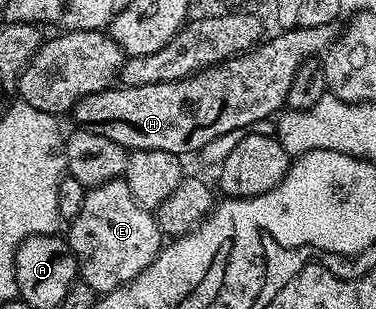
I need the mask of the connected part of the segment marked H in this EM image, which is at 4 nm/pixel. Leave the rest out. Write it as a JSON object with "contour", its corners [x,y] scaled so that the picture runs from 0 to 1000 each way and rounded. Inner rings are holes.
{"contour":[[[896,74],[835,87],[785,84],[734,107],[739,113],[729,126],[707,123],[670,165],[649,165],[622,191],[604,191],[548,230],[521,230],[495,256],[367,282],[303,275],[282,294],[242,301],[197,340],[189,382],[205,395],[197,401],[207,414],[274,430],[274,443],[295,443],[306,469],[327,469],[346,492],[423,482],[434,495],[484,508],[500,508],[511,489],[513,498],[529,495],[553,463],[572,456],[572,443],[590,443],[638,411],[660,417],[678,392],[734,375],[758,346],[758,317],[774,288],[774,262],[785,262],[785,236],[795,236],[795,210],[822,191],[862,181],[878,146],[896,129],[902,87]]]}

